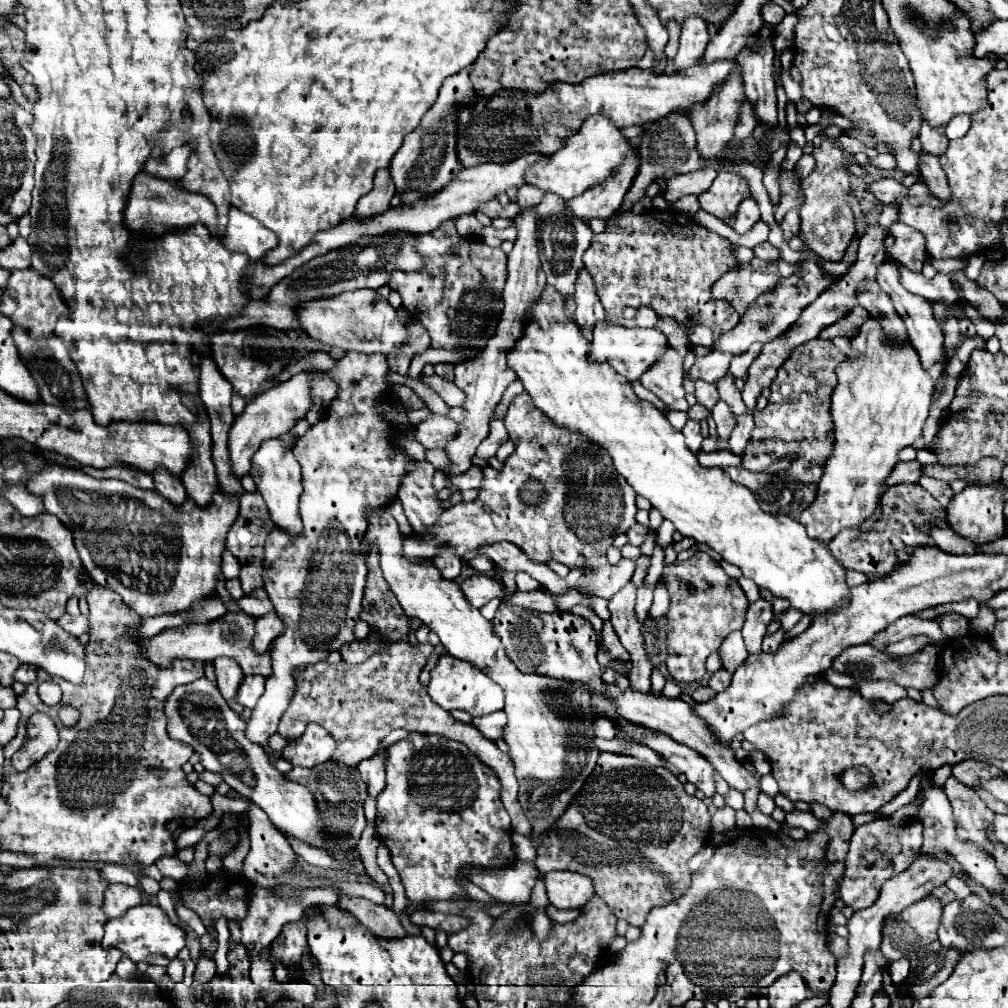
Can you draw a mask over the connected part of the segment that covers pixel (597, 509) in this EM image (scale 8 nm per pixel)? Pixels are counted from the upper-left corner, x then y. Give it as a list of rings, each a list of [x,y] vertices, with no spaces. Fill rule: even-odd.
[[[526,391],[512,399],[504,417],[504,425],[510,433],[510,441],[516,445],[516,451],[504,463],[504,469],[496,471],[492,467],[486,467],[484,485],[478,499],[468,505],[450,507],[446,513],[442,513],[442,519],[438,519],[438,523],[434,523],[434,529],[430,527],[426,535],[406,537],[402,553],[406,555],[406,559],[432,561],[442,547],[456,549],[456,555],[464,557],[462,553],[474,551],[482,543],[510,541],[536,563],[558,561],[568,569],[584,569],[584,573],[596,577],[590,587],[586,587],[586,595],[602,597],[606,601],[612,599],[632,579],[634,563],[610,565],[606,559],[606,549],[614,543],[616,535],[626,533],[636,523],[636,491],[626,483],[626,479],[616,475],[612,459],[604,449],[592,445],[590,441],[586,443],[586,439],[582,439],[582,435],[578,437],[578,433],[550,423],[550,419],[546,419],[546,415],[542,415],[542,411],[538,411],[538,407],[530,403],[530,395],[526,395]]]

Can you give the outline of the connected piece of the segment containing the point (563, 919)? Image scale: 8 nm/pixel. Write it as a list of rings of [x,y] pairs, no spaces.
[[[548,905],[546,911],[548,911],[548,917],[550,917],[552,921],[556,921],[556,923],[568,923],[568,921],[574,921],[574,919],[578,919],[580,913],[582,913],[580,909],[576,909],[576,911],[560,911],[560,909],[552,907],[552,905]]]

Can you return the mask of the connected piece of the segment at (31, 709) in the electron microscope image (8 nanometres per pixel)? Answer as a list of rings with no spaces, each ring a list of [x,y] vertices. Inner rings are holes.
[[[38,671],[38,677],[34,683],[28,683],[26,685],[26,691],[18,697],[18,709],[22,713],[22,719],[20,719],[20,729],[26,731],[26,719],[38,711],[46,713],[46,705],[40,701],[36,689],[38,689],[38,683],[40,681],[46,681],[46,671]]]

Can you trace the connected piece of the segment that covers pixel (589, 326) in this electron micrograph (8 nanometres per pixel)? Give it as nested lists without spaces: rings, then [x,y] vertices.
[[[582,269],[578,275],[574,303],[576,303],[574,319],[576,319],[578,327],[582,327],[582,335],[586,335],[586,339],[592,341],[592,329],[596,327],[596,323],[606,319],[606,313],[604,313],[604,307],[596,295],[594,281],[586,269]]]

